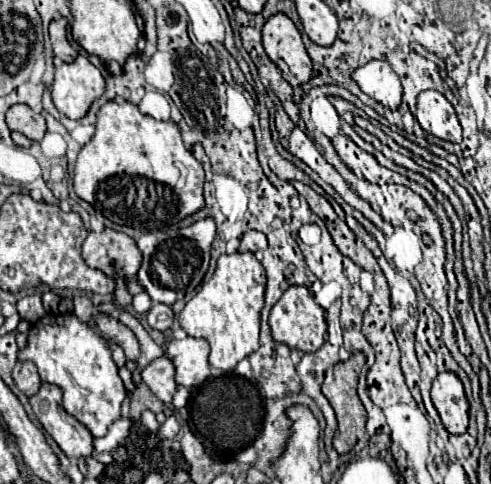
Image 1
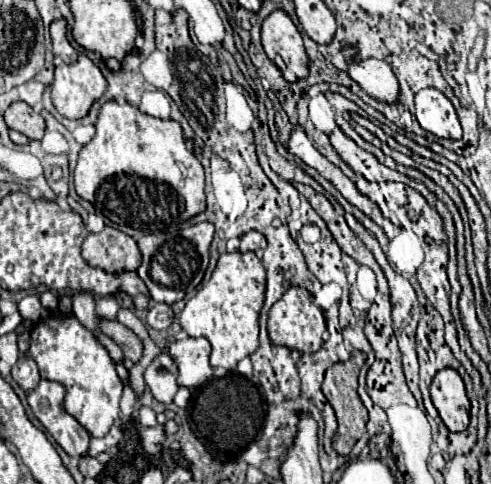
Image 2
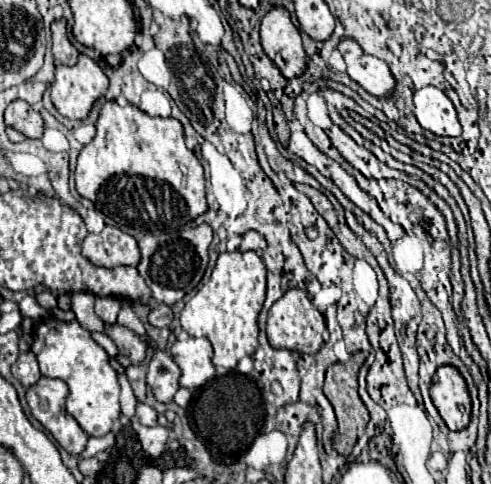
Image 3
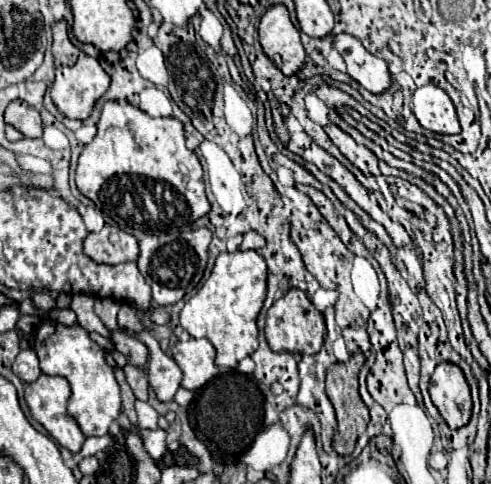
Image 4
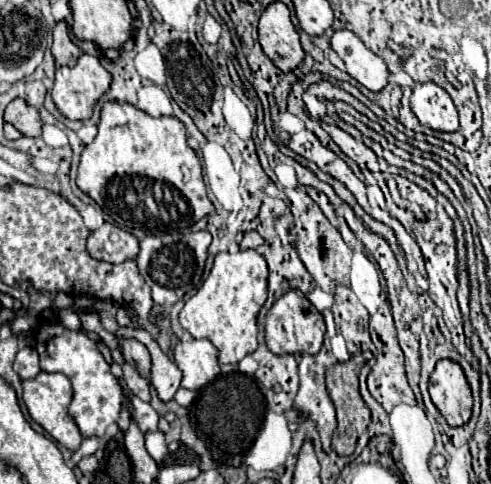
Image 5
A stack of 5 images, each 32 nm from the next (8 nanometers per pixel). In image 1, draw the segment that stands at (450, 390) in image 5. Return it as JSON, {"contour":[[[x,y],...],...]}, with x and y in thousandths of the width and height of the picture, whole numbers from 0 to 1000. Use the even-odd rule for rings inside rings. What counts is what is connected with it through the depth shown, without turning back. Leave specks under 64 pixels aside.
{"contour":[[[900,769],[880,793],[880,831],[900,864],[908,893],[945,897],[953,884],[953,826],[941,789],[921,769]]]}

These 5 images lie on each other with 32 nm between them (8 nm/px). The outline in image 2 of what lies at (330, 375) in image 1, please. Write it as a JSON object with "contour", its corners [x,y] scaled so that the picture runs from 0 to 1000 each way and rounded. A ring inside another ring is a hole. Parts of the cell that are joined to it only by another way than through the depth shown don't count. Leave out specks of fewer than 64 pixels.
{"contour":[[[721,725],[717,736],[705,748],[688,748],[680,756],[672,756],[664,764],[664,781],[656,793],[656,810],[664,818],[664,826],[676,835],[684,864],[688,864],[688,893],[680,901],[680,930],[697,942],[713,938],[717,921],[725,917],[725,909],[733,907],[745,893],[745,874],[749,872],[749,847],[741,843],[737,826],[729,822],[729,775],[735,758],[741,754],[745,733],[733,725]]]}

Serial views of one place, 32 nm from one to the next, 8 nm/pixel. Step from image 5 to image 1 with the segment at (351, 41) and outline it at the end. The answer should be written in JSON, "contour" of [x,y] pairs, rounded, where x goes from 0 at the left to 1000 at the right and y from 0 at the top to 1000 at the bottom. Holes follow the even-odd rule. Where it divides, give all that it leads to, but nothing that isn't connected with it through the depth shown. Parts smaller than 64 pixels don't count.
{"contour":[[[758,124],[721,145],[717,161],[741,194],[774,211],[790,227],[811,227],[819,215],[819,169],[798,136],[782,124]]]}

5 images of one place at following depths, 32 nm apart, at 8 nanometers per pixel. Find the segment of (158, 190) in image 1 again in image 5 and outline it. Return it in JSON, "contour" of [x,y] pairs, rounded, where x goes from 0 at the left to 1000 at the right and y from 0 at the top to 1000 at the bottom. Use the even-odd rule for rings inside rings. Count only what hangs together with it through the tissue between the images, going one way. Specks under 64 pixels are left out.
{"contour":[[[212,215],[200,277],[163,322],[155,380],[240,467],[314,488],[387,471],[436,434],[420,405],[407,331],[379,298],[375,256],[354,240],[310,244],[269,215]]]}

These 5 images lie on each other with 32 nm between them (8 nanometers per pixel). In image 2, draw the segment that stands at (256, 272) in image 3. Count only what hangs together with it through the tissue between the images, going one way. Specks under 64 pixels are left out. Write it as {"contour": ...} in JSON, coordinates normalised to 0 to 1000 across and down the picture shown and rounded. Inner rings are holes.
{"contour":[[[517,521],[452,525],[432,574],[379,624],[367,645],[367,674],[383,694],[411,694],[432,711],[428,752],[436,760],[477,764],[481,752],[525,719],[525,657],[538,632],[542,558]]]}

